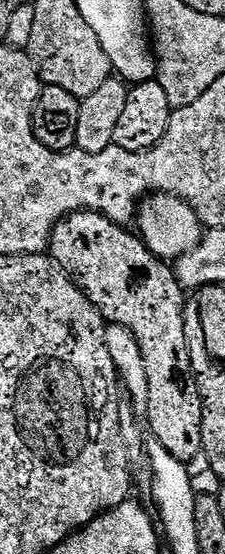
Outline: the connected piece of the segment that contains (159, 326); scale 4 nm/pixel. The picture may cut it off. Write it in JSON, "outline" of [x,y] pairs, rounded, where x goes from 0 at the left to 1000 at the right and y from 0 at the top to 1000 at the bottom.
{"outline":[[[391,377],[364,384],[302,384],[276,392],[227,421],[218,462],[276,482],[364,529],[400,536],[440,556],[462,581],[533,587],[582,596],[627,641],[644,646],[644,677],[662,677],[662,727],[644,740],[653,760],[671,765],[667,787],[769,829],[849,836],[902,814],[902,729],[884,711],[884,691],[849,661],[849,635],[822,612],[822,523],[778,500],[778,487],[747,473],[680,462],[640,439],[578,412],[493,399],[467,388]]]}

